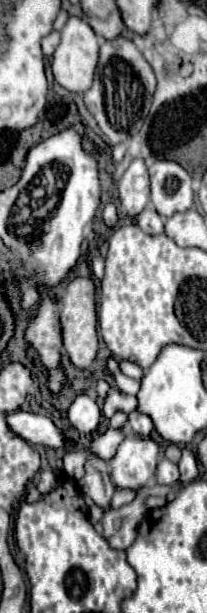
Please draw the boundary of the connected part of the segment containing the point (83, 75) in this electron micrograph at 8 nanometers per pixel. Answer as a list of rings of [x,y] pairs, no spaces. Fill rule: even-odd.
[[[69,17],[67,25],[61,31],[61,43],[53,53],[51,59],[51,69],[53,69],[53,77],[55,81],[65,87],[67,91],[75,91],[75,93],[85,93],[91,83],[93,83],[93,73],[99,61],[99,41],[95,31],[89,27],[87,21],[79,19],[79,17]]]

